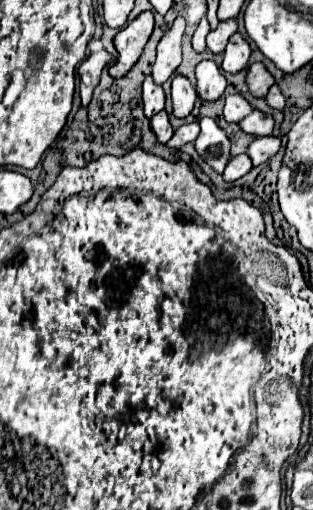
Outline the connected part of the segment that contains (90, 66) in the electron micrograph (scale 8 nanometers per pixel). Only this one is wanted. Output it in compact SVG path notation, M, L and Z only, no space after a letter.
M103 48L103 50L99 50L99 52L89 54L89 58L79 66L79 80L81 80L79 90L81 90L81 104L83 104L83 106L87 106L87 104L91 102L93 90L95 90L95 86L97 86L99 80L101 80L103 68L105 68L109 62L113 62L113 60L115 60L115 56L109 54L109 52Z

